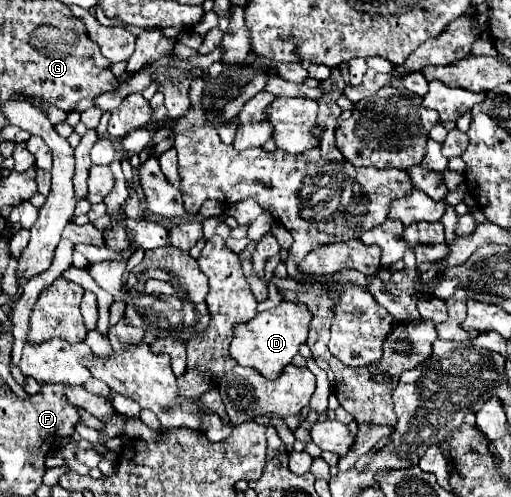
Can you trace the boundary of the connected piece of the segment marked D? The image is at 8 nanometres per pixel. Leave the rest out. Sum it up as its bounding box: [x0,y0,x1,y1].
[230,302,312,380]

